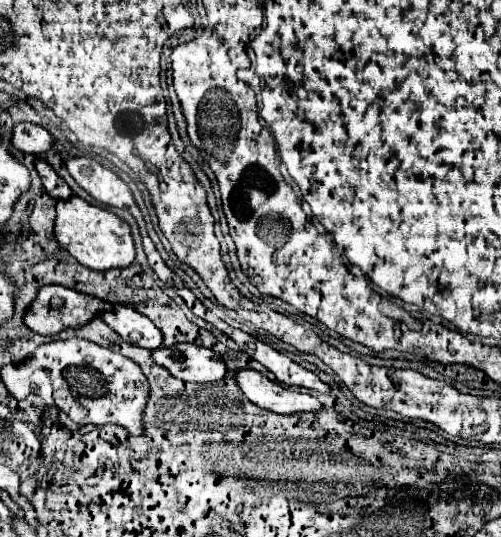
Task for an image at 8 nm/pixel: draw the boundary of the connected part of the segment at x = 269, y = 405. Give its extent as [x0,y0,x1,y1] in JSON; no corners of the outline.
[233,368,323,414]

